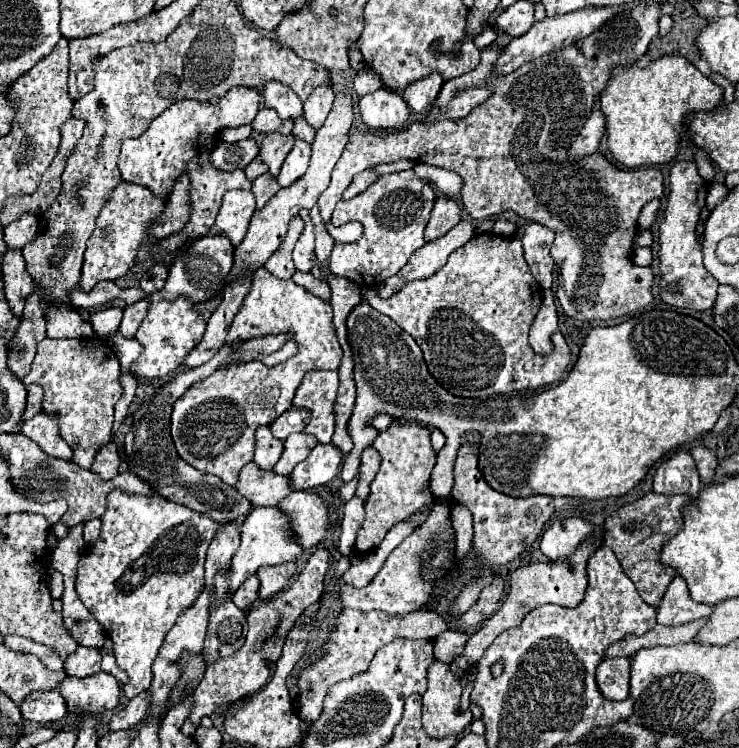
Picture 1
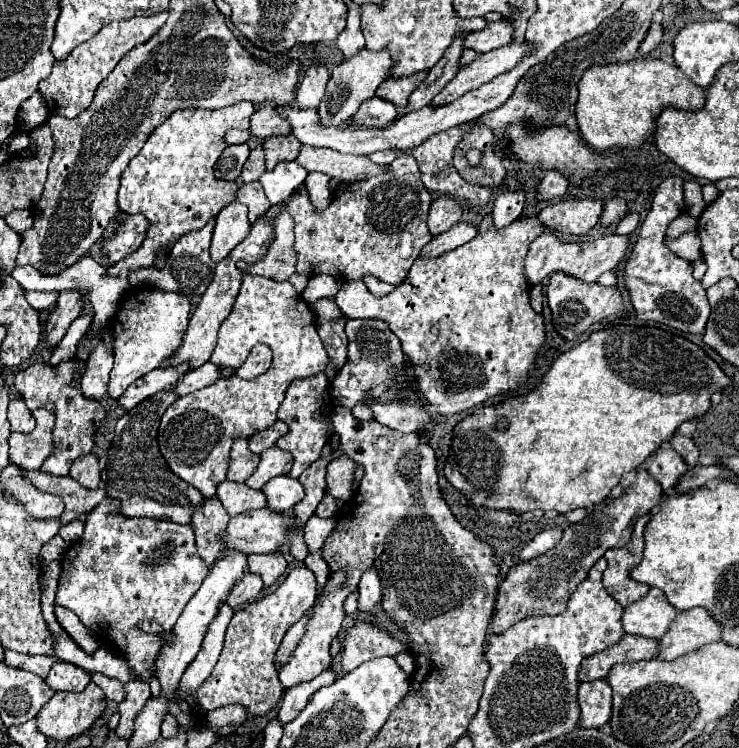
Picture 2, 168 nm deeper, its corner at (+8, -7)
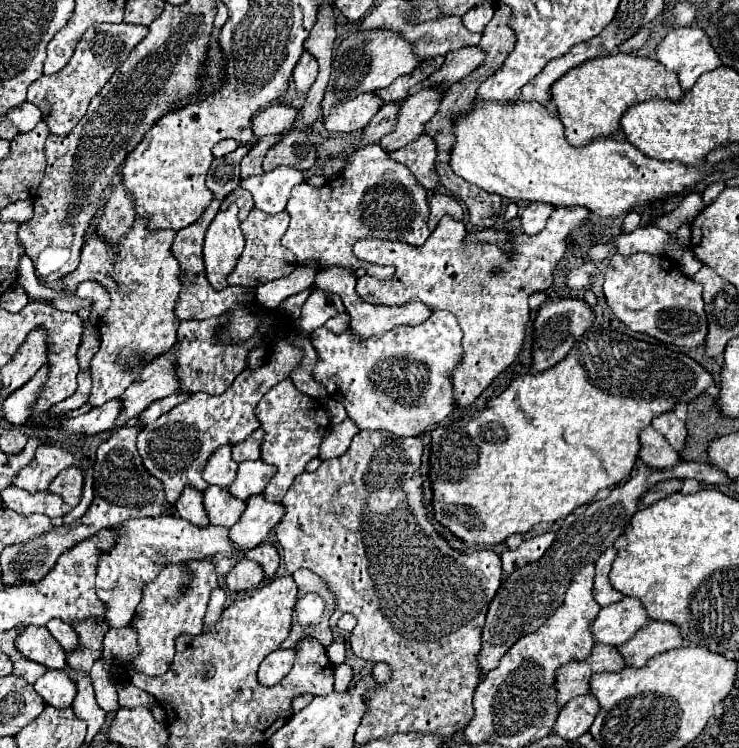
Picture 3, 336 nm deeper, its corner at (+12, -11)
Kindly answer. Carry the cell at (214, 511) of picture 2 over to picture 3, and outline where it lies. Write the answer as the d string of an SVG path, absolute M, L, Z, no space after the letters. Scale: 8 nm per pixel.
M188 487L182 493L182 497L176 501L174 507L176 507L176 513L182 519L186 519L186 521L190 521L190 523L194 523L198 527L208 525L208 511L204 511L204 499L202 499L200 491Z

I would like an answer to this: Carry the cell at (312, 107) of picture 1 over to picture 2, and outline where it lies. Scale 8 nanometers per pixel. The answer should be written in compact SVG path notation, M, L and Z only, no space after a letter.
M312 65L302 73L296 101L302 109L316 109L320 99L324 97L326 83L330 79L330 73L324 65Z

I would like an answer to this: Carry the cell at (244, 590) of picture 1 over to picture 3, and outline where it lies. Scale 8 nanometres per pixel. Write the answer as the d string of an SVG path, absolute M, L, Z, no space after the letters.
M240 559L226 575L226 587L230 593L250 591L250 589L256 589L262 583L262 579L264 579L264 573L258 563L250 559Z

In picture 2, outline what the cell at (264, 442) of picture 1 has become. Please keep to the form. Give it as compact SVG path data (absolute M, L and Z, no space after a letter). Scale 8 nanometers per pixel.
M236 439L236 443L232 443L232 449L230 449L230 465L226 471L226 479L244 483L244 479L248 479L248 475L252 475L252 469L256 469L258 461L260 461L260 457L252 455L252 451L248 451L248 441Z

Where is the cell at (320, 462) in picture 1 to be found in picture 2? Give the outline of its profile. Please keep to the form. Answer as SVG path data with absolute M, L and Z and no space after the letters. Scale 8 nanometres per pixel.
M286 475L282 477L274 477L270 479L264 487L262 493L266 495L268 503L266 507L274 513L286 513L290 511L296 503L302 501L304 497L304 487L300 487L298 479L286 479Z

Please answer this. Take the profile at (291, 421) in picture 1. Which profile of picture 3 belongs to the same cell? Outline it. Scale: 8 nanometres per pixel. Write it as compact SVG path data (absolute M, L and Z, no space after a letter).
M260 427L246 441L242 441L242 443L238 443L238 445L232 447L232 459L236 463L248 461L248 459L258 459L260 457L260 443L262 441L264 441L264 429Z

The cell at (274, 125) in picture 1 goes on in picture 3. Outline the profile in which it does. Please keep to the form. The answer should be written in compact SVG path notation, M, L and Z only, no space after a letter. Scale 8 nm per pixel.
M270 105L262 113L258 113L252 121L252 129L256 137L264 135L282 135L292 129L296 119L296 111L286 105Z

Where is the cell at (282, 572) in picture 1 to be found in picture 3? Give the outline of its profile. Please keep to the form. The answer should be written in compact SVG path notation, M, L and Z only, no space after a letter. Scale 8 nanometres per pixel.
M260 543L258 547L250 549L244 557L250 559L250 561L256 561L256 563L264 569L266 579L272 579L274 573L276 573L276 569L278 569L278 565L280 565L278 551L276 551L276 547L270 545L270 543Z

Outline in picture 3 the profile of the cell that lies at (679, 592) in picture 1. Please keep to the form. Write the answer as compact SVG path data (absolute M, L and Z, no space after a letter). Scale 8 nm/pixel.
M624 597L622 601L600 609L592 625L592 633L600 643L622 645L632 639L648 621L650 619L644 605L640 605L638 599Z

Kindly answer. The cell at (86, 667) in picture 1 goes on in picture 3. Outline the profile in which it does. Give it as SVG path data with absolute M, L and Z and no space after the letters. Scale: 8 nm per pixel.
M48 669L34 683L34 689L52 707L70 707L76 697L76 681L64 669Z

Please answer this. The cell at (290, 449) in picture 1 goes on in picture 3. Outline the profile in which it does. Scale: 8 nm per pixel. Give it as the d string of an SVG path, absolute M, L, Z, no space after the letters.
M262 459L256 461L244 461L238 465L238 477L230 485L230 493L242 501L246 501L250 495L262 493L268 485L268 479L272 479L274 467L264 463Z

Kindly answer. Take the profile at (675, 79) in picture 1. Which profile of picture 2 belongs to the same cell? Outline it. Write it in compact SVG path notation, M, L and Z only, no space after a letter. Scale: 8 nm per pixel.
M632 59L626 63L610 63L610 65L592 65L584 71L578 83L578 101L576 101L576 123L582 131L584 141L596 151L608 151L614 147L632 147L640 149L640 145L654 133L654 121L658 119L664 107L676 107L684 111L698 111L704 107L704 89L696 87L676 65L670 65L662 59Z

